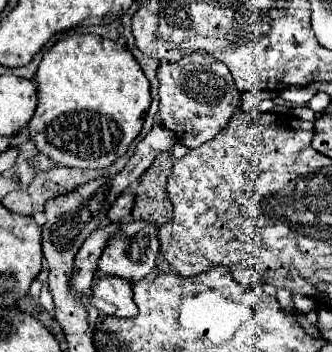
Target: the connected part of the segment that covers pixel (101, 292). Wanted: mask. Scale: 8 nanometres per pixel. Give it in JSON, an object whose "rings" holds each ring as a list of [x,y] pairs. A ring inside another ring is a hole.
{"rings":[[[95,276],[93,294],[89,302],[103,314],[113,314],[121,318],[137,316],[137,306],[133,302],[131,282],[113,276]]]}

